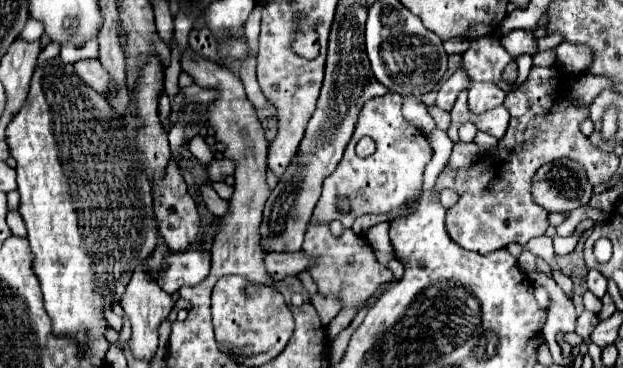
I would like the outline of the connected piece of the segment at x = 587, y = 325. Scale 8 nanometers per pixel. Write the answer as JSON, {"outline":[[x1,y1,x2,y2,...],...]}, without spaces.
{"outline":[[583,312,579,318,577,318,577,328,575,328,575,332,583,338,583,340,587,340,589,338,589,334,591,334,591,330,597,326,597,316,593,314,593,312]]}

